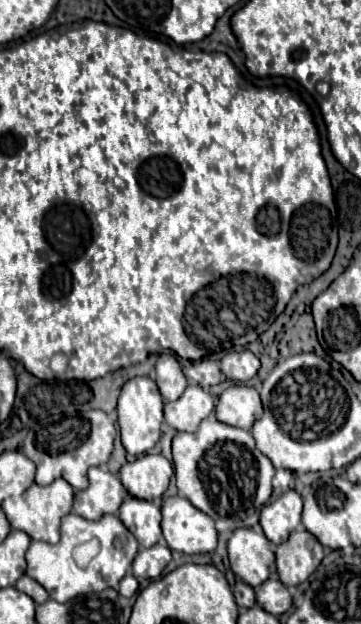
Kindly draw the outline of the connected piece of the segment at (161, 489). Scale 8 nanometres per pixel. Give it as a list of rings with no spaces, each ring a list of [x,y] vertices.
[[[146,454],[120,468],[120,482],[128,494],[150,502],[168,490],[172,474],[174,468],[164,456]]]

